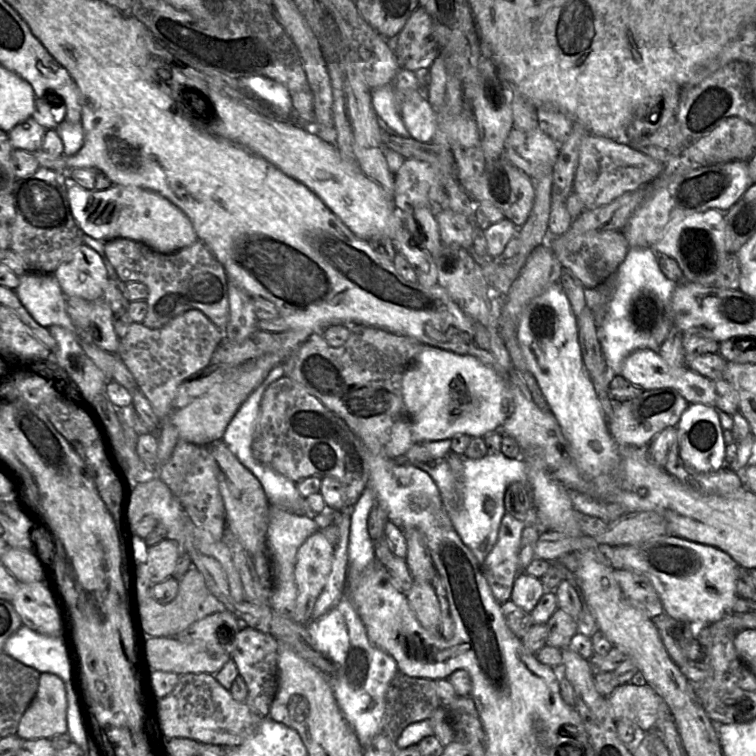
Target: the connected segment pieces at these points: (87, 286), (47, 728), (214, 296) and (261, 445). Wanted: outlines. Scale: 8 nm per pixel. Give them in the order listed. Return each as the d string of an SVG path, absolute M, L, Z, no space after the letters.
M85 244L68 253L53 276L66 297L75 296L88 302L103 297L109 279L99 254Z
M40 673L35 697L24 712L17 729L22 739L52 738L68 733L67 696L60 677Z
M118 238L105 242L104 252L121 281L141 282L146 286L147 313L143 325L148 328L161 328L186 311L199 310L220 330L225 331L230 319L228 277L222 264L202 241L197 239L192 245L173 254L161 254L144 243Z
M286 375L263 395L252 452L259 462L295 483L310 476L337 479L344 487L349 508L368 487L370 451L345 420Z

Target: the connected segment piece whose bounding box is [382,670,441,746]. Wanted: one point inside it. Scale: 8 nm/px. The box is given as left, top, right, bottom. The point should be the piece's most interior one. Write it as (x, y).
(408, 699)

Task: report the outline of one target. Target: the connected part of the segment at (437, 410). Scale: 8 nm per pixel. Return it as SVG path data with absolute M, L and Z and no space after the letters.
M426 345L408 366L402 377L402 395L405 407L411 420L411 432L414 443L424 443L437 440L452 439L457 434L467 434L470 437L484 437L487 433L499 431L514 410L514 398L508 381L494 371L491 367L483 364L476 357L471 355L460 355L441 348Z

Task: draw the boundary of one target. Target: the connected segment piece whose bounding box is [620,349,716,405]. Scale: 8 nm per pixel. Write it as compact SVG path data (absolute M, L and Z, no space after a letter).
M642 349L632 352L624 360L620 376L643 390L673 388L685 398L689 405L714 405L716 401L714 381L690 370L688 367L671 367L662 359L658 352L650 349Z

